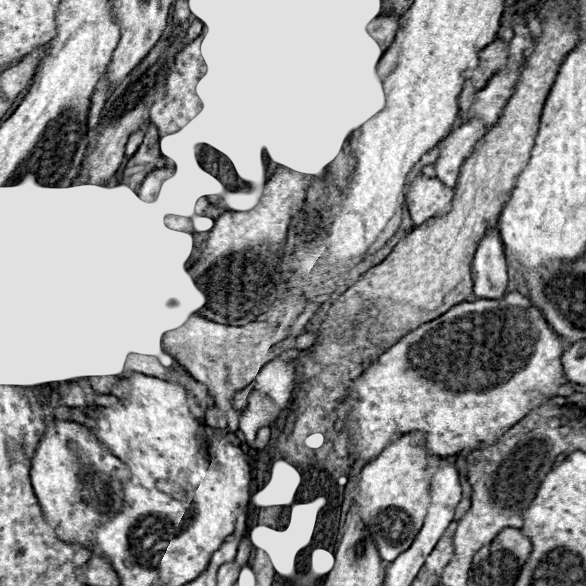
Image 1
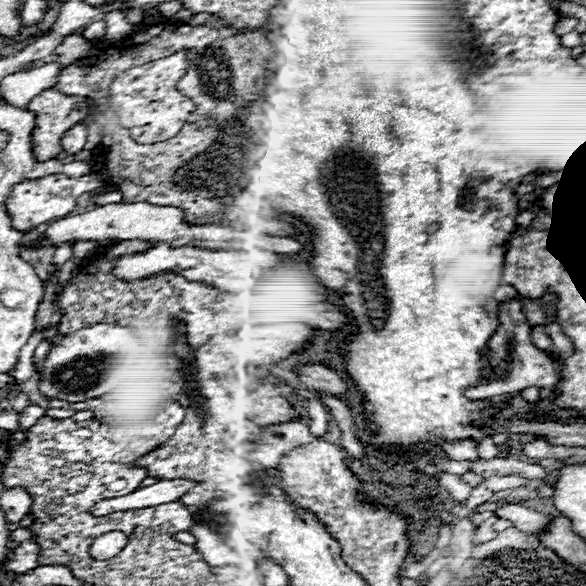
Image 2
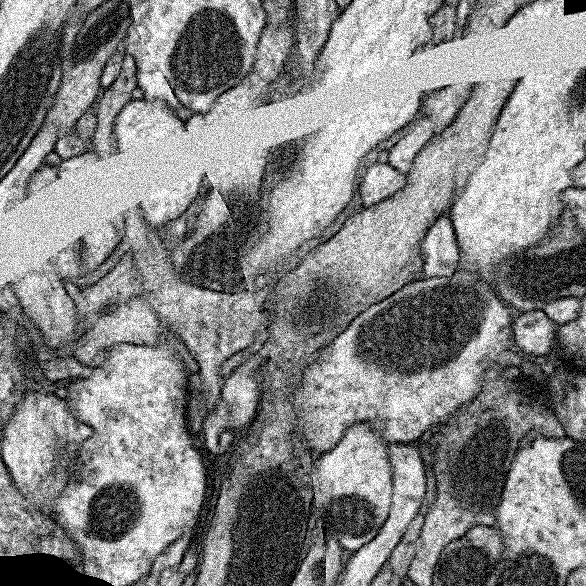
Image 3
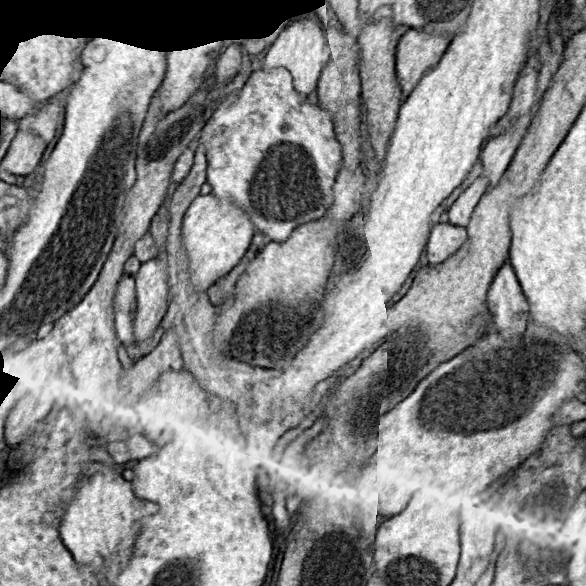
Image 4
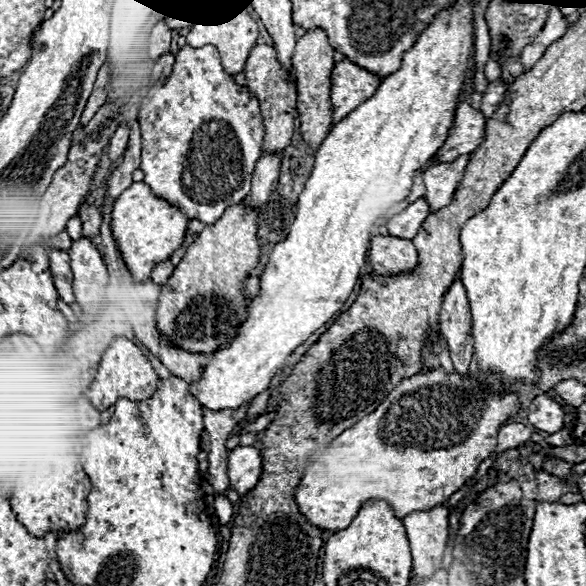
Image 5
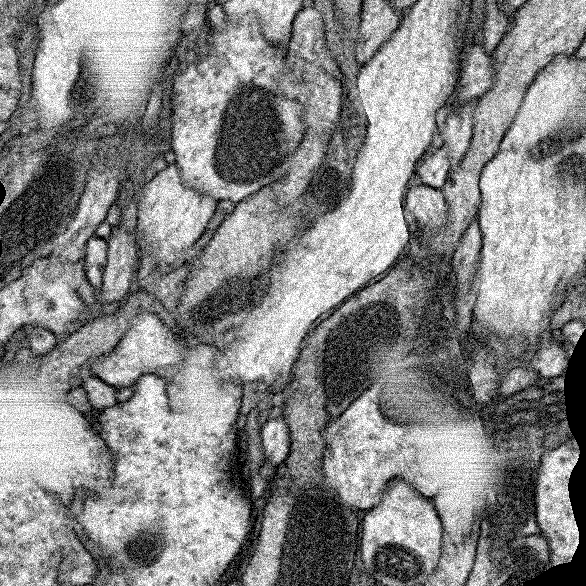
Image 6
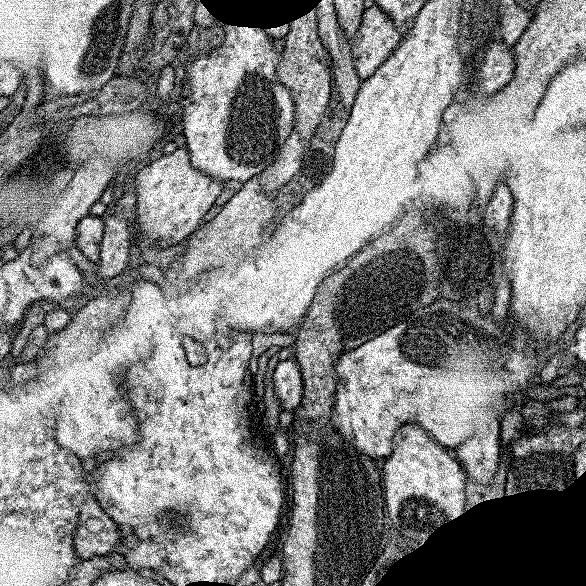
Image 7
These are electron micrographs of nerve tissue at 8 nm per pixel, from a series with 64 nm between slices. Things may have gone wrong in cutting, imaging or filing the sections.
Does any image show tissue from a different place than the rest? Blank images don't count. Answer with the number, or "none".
2

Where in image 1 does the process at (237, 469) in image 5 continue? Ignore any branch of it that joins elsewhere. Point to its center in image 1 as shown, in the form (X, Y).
(277, 378)

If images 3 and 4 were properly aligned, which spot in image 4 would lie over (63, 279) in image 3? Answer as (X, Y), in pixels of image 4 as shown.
(119, 348)

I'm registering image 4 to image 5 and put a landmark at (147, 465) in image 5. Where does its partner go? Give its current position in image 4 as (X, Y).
(203, 481)

